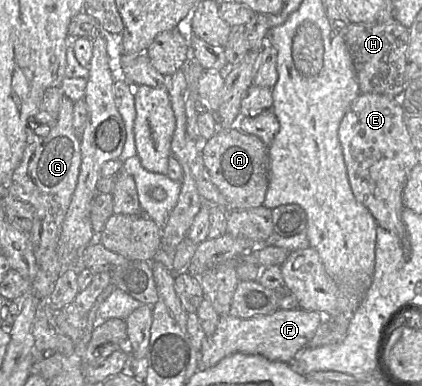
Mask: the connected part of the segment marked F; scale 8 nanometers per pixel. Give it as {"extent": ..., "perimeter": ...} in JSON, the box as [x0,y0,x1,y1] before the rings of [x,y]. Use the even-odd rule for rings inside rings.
{"extent":[199,308,324,370],"perimeter":[[[300,308],[276,311],[249,319],[228,314],[220,316],[215,332],[206,336],[199,350],[199,370],[215,366],[220,360],[236,352],[261,355],[270,361],[289,363],[305,348],[314,336],[324,315]]]}

